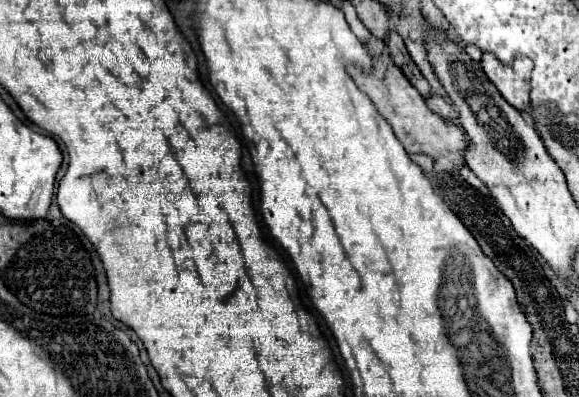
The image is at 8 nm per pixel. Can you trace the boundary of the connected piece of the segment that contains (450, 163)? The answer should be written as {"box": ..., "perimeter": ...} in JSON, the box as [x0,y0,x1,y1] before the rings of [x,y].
{"box":[349,51,469,173],"perimeter":[[[387,51],[383,53],[381,59],[375,59],[373,73],[367,75],[357,67],[349,67],[349,73],[351,73],[351,77],[355,77],[359,89],[371,97],[377,111],[389,121],[395,137],[401,141],[401,145],[405,147],[405,151],[409,155],[413,155],[413,153],[429,155],[435,161],[435,171],[459,173],[459,169],[465,165],[465,153],[469,149],[469,141],[465,139],[463,129],[441,119],[425,105],[419,91],[405,79],[401,69],[397,69],[397,65],[393,65]]]}

